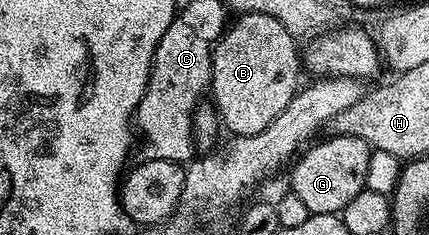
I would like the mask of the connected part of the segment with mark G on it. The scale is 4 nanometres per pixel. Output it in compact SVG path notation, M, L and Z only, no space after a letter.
M332 135L330 139L323 140L320 144L312 143L290 165L290 191L295 192L297 198L301 198L301 202L305 202L313 214L342 213L343 208L349 206L349 202L353 202L353 198L357 198L357 194L369 184L367 171L371 168L371 145L352 136Z

